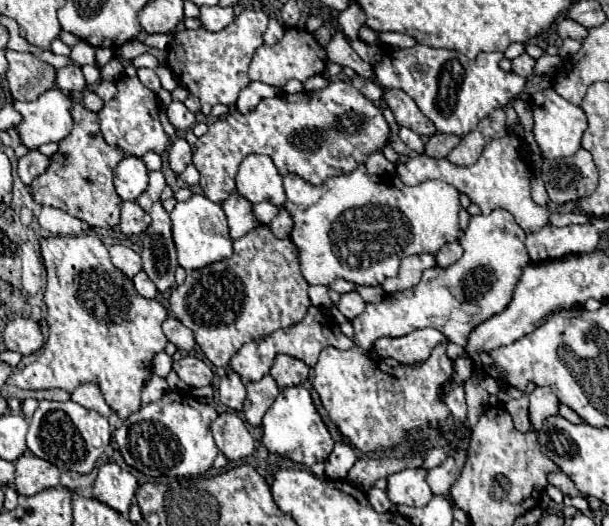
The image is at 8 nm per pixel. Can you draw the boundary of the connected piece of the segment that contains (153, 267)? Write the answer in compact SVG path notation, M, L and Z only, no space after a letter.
M161 201L151 207L151 217L153 223L145 233L141 251L143 271L155 283L157 291L165 293L175 285L175 269L179 267L175 243L171 237L171 219Z

